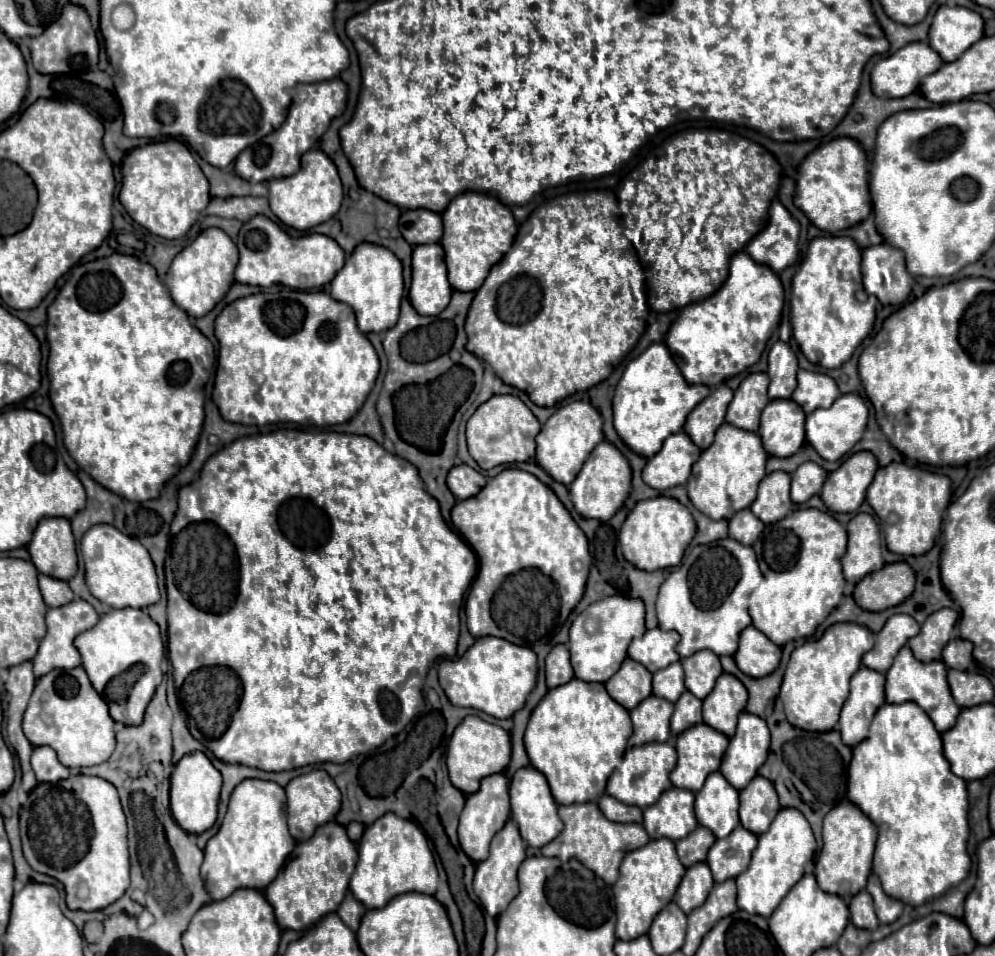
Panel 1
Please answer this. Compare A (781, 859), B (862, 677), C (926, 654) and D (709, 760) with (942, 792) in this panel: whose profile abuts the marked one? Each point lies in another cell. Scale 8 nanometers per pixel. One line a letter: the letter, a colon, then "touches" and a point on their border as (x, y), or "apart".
A: apart
B: touches (869, 726)
C: apart
D: apart

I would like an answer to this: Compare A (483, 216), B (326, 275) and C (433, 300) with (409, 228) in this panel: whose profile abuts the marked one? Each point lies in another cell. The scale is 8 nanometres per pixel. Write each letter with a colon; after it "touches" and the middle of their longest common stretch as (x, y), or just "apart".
A: touches (442, 228)
B: apart
C: touches (425, 244)

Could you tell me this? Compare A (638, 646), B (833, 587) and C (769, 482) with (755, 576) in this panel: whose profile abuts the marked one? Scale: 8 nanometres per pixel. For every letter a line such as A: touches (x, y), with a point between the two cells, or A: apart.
A: touches (677, 642)
B: touches (754, 590)
C: apart

